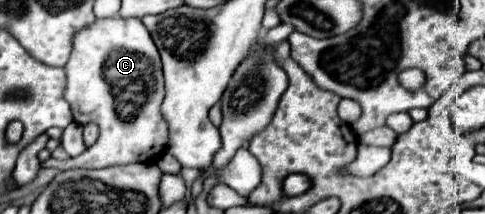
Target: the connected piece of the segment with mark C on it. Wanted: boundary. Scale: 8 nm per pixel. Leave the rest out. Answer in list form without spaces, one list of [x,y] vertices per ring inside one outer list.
[[[106,18],[96,20],[90,28],[84,28],[74,38],[74,50],[70,54],[66,70],[66,90],[64,96],[72,108],[74,122],[88,124],[94,122],[100,128],[100,136],[92,148],[82,152],[72,160],[48,160],[42,166],[52,166],[60,172],[74,170],[74,168],[108,168],[132,162],[148,162],[158,160],[168,144],[168,124],[160,112],[160,104],[164,100],[164,76],[162,76],[162,62],[156,44],[152,42],[146,26],[138,18]]]

